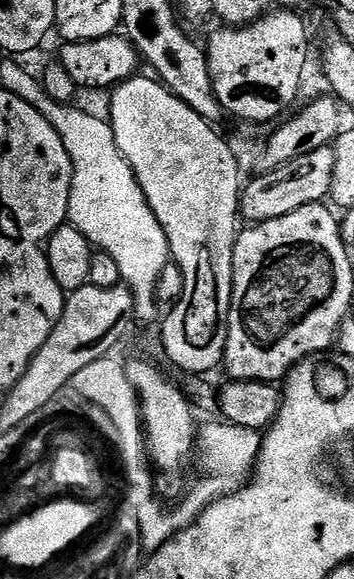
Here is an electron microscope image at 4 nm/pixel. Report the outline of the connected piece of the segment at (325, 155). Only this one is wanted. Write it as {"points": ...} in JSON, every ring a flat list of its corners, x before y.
{"points":[[328,145,315,152,307,152,307,156,299,156,279,168,258,173,258,178,244,183,239,199,240,217,244,221,246,218,246,223,256,224,287,216,304,206,324,203,329,196,334,166,333,148,332,145]]}

